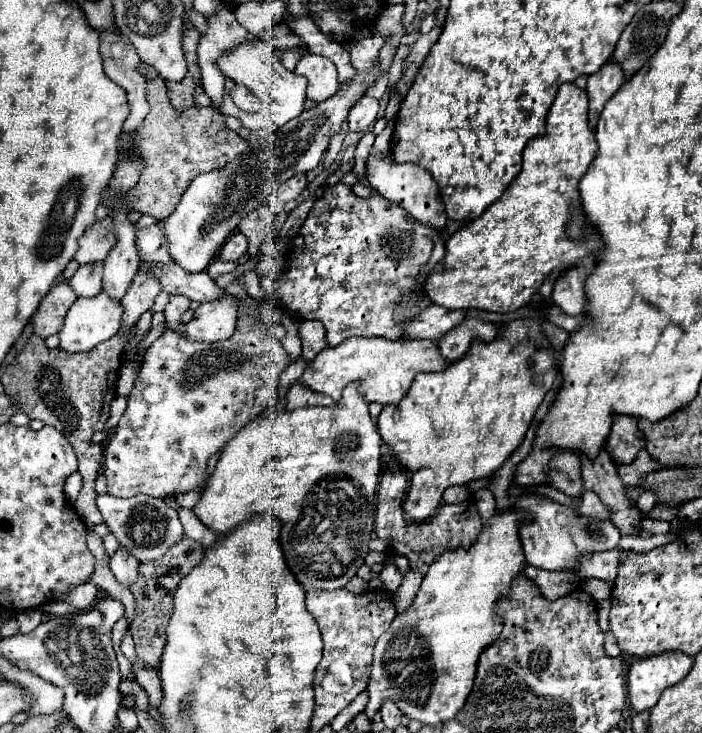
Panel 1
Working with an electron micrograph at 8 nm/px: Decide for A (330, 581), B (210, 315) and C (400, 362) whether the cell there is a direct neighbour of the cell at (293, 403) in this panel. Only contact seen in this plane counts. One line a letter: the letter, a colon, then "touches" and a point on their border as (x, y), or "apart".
A: touches (311, 406)
B: apart
C: touches (316, 391)

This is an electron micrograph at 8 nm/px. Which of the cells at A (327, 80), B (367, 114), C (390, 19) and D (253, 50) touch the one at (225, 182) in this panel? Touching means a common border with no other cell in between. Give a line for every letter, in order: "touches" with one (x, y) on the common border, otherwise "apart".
A: touches (329, 97)
B: touches (353, 105)
C: touches (391, 45)
D: touches (293, 118)

